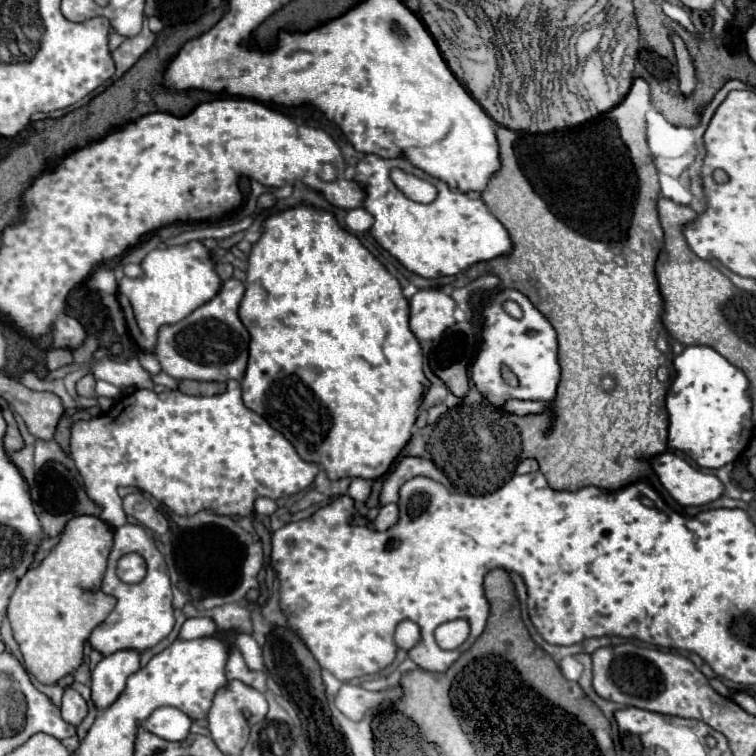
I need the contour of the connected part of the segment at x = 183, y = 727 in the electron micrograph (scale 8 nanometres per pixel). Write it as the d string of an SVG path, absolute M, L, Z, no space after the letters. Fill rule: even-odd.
M160 707L154 711L154 715L150 715L150 719L146 719L146 723L142 723L146 731L166 741L182 741L188 735L190 725L190 719L186 719L186 715L174 707Z

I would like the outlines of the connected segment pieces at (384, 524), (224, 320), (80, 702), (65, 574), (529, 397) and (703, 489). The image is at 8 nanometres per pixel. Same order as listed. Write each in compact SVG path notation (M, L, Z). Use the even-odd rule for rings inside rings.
M390 503L390 505L384 505L384 507L380 509L378 517L374 519L374 523L372 523L370 527L376 529L376 531L386 531L386 529L392 527L396 521L398 521L398 507L396 507L394 503Z
M228 279L222 283L214 299L192 311L186 319L174 325L162 325L154 355L160 361L164 373L174 379L196 379L196 381L230 381L242 379L248 361L250 335L238 319L238 303L244 295L244 283Z
M66 687L64 689L64 697L62 697L62 717L68 721L68 723L74 723L78 725L86 713L88 713L88 707L86 707L86 701L82 699L82 695L72 689L72 687Z
M82 515L72 519L66 525L66 531L60 535L60 543L56 549L36 567L32 567L20 581L10 597L8 605L8 621L14 631L14 639L24 657L26 669L46 685L58 683L62 677L72 673L82 663L82 649L98 623L106 619L106 615L114 609L114 599L110 595L102 595L98 591L98 579L102 579L102 571L106 571L106 555L110 553L110 539L114 539L114 529L98 517Z
M502 291L494 299L490 299L482 311L484 315L484 329L482 329L482 349L472 365L472 381L476 383L482 397L492 403L496 409L504 409L504 403L510 399L522 399L522 401L550 401L556 395L556 387L560 381L560 365L558 365L558 343L556 343L556 331L546 321L546 317L520 293L520 291ZM506 301L516 301L524 317L512 319L502 305ZM506 365L512 369L512 373L518 377L520 385L510 387L504 383L500 375L500 367Z
M666 451L662 455L658 455L658 459L650 459L660 483L664 485L664 489L684 507L698 507L716 501L722 493L724 493L724 483L712 475L712 473L702 473L698 469L694 469L688 461L684 461L682 457Z

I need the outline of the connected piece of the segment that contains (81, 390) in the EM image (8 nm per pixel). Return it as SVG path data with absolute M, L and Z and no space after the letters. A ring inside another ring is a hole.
M92 375L82 377L82 379L76 383L78 395L80 395L80 397L96 397L96 395L94 395L94 383L96 383L96 379L94 379Z

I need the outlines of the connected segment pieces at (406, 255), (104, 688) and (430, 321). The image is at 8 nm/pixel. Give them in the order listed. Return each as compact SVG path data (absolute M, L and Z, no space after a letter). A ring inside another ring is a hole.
M366 155L356 165L356 171L358 173L354 179L358 179L368 193L364 209L376 219L376 223L370 229L372 237L408 271L426 279L436 279L442 275L452 277L464 273L474 263L490 261L512 253L514 245L506 227L490 213L482 199L470 199L462 191L452 191L444 181L434 179L424 171L412 167L408 159L382 159L378 155ZM394 167L412 171L418 177L434 183L438 189L436 201L422 205L408 199L390 179L390 169Z
M118 651L104 657L92 671L92 701L98 711L110 707L126 687L126 679L140 669L140 653Z
M420 289L410 299L410 331L416 339L434 341L438 339L454 321L454 299L440 289Z

